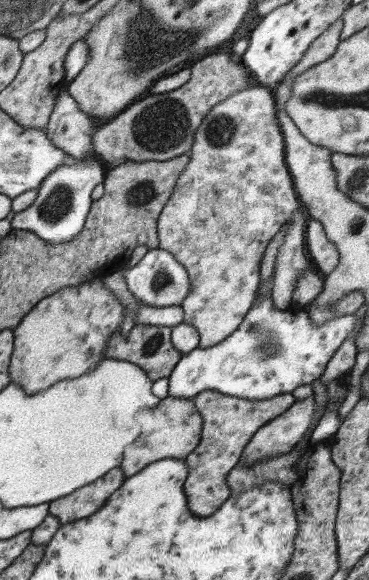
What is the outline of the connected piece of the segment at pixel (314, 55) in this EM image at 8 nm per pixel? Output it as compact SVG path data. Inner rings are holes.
M336 20L322 35L318 36L318 39L314 40L314 43L310 44L310 47L305 51L302 59L289 71L288 77L284 81L294 79L298 74L306 71L308 68L326 61L338 47L341 42L340 34L343 30L343 20Z

